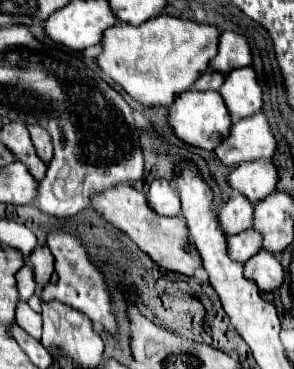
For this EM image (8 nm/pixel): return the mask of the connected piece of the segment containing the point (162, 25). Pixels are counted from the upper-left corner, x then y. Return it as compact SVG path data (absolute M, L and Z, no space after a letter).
M159 16L143 22L141 26L131 24L117 24L105 30L101 38L101 52L97 54L95 62L97 66L113 80L117 82L135 102L155 108L155 106L171 106L173 98L193 86L193 82L199 78L199 72L203 72L209 64L209 60L217 54L217 38L219 30L215 26L205 26L197 22L185 22L173 16Z

